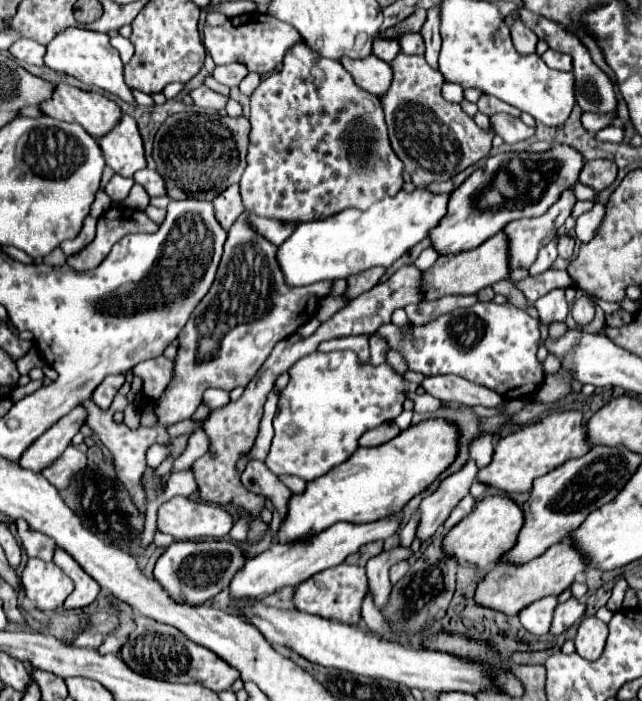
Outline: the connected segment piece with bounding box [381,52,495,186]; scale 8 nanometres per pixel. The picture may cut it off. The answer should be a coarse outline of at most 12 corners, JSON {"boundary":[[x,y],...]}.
{"boundary":[[399,52],[381,96],[415,186],[485,158],[481,130],[441,96],[425,56]]}

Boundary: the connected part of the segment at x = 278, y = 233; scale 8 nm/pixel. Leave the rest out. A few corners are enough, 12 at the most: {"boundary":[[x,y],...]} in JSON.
{"boundary":[[251,214],[251,226],[273,244],[283,244],[299,222]]}

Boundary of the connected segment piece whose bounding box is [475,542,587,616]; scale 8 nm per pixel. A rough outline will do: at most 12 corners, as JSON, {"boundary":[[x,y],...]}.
{"boundary":[[573,542],[527,564],[501,560],[475,600],[509,616],[559,596],[587,568]]}

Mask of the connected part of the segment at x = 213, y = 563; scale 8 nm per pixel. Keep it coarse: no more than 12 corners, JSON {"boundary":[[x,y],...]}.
{"boundary":[[173,542],[155,580],[189,604],[225,590],[245,556],[235,542]]}

